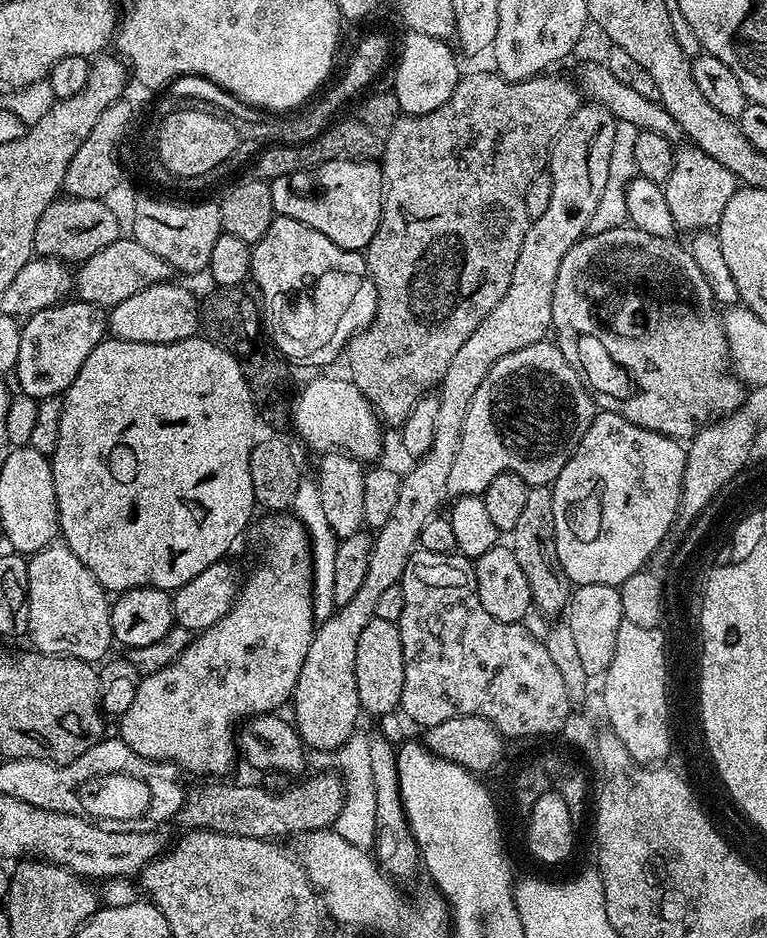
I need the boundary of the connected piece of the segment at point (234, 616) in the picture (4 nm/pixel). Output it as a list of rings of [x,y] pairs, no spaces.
[[[276,514],[268,519],[272,520],[264,520],[260,524],[261,530],[264,531],[264,553],[260,556],[260,565],[245,580],[243,577],[242,587],[237,591],[232,604],[228,607],[227,614],[214,626],[210,626],[205,632],[199,633],[192,639],[186,646],[186,650],[182,650],[179,658],[170,662],[170,666],[166,666],[149,676],[144,676],[138,686],[138,694],[134,694],[134,702],[130,702],[130,710],[126,710],[126,714],[118,717],[118,724],[120,724],[119,739],[124,740],[126,746],[130,746],[130,750],[134,750],[134,754],[138,754],[147,760],[175,764],[185,773],[201,772],[204,776],[212,776],[208,778],[227,777],[224,775],[231,770],[232,763],[238,760],[238,725],[254,716],[266,716],[275,713],[280,710],[283,704],[285,707],[291,701],[298,682],[298,674],[302,674],[302,662],[306,662],[306,650],[310,650],[312,633],[318,624],[318,621],[314,618],[314,606],[312,605],[312,547],[302,522],[295,516]]]

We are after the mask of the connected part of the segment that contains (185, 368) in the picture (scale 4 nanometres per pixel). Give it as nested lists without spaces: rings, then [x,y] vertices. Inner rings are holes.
[[[105,338],[98,346],[94,346],[94,350],[90,350],[90,358],[86,358],[86,362],[82,362],[82,370],[78,370],[78,378],[74,378],[74,382],[68,387],[67,392],[62,397],[64,405],[62,406],[62,426],[58,430],[58,446],[51,456],[52,473],[54,474],[54,494],[56,495],[56,519],[58,521],[58,532],[62,537],[63,543],[68,545],[70,550],[74,550],[74,554],[78,554],[78,558],[82,562],[82,566],[86,566],[86,570],[90,570],[90,574],[94,574],[94,578],[104,587],[104,591],[109,594],[119,594],[128,592],[131,588],[162,588],[165,590],[175,590],[186,582],[190,582],[190,578],[194,578],[194,574],[202,574],[202,570],[206,570],[206,566],[217,564],[218,561],[225,559],[232,548],[232,543],[243,534],[248,528],[248,523],[252,520],[252,511],[257,511],[258,505],[254,498],[254,485],[250,482],[250,454],[252,453],[253,441],[257,439],[256,433],[256,416],[258,420],[258,404],[254,399],[252,388],[248,385],[248,379],[244,376],[244,372],[240,369],[240,361],[235,360],[225,348],[218,346],[213,340],[207,338],[193,338],[190,340],[179,340],[178,342],[170,342],[169,344],[147,344],[146,342],[126,342],[125,340],[117,340],[115,338]]]

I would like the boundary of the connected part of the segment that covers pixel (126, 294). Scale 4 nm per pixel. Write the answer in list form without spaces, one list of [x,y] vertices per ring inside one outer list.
[[[121,238],[110,246],[98,250],[98,254],[83,261],[75,269],[74,288],[79,299],[110,310],[118,302],[130,298],[130,294],[138,294],[138,290],[146,290],[146,286],[171,281],[173,276],[174,269],[165,260],[158,258],[158,254],[146,250],[146,246],[142,246],[136,240]]]

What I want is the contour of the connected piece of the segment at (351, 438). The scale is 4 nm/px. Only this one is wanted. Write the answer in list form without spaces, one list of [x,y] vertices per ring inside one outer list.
[[[320,376],[317,380],[310,381],[297,394],[296,401],[290,404],[291,427],[296,427],[297,434],[316,454],[343,450],[361,462],[379,461],[376,460],[380,456],[381,421],[378,419],[378,413],[351,379],[343,379]]]

